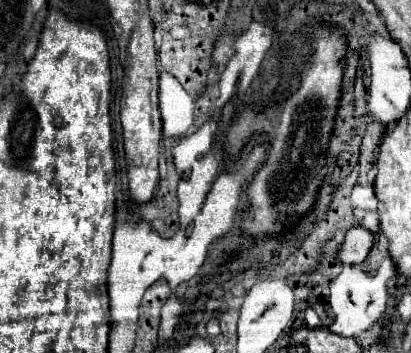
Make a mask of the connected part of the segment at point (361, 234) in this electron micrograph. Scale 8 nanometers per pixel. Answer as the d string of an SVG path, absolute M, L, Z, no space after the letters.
M354 226L346 232L346 240L338 252L338 258L342 264L348 264L348 266L362 264L372 244L374 244L374 234L364 226Z

